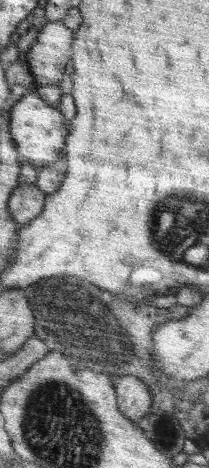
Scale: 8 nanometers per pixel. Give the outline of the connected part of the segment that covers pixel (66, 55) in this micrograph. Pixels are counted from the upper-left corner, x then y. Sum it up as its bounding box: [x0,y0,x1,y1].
[24,21,74,87]

